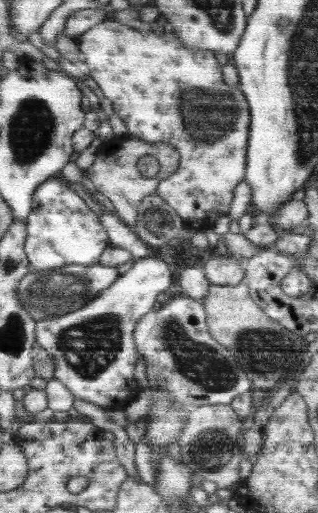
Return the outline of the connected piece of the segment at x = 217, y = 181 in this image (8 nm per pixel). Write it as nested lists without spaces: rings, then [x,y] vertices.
[[[105,20],[95,25],[95,27],[89,28],[85,33],[75,39],[81,51],[82,59],[85,62],[84,68],[86,72],[93,77],[97,82],[97,85],[103,91],[104,96],[113,104],[113,110],[125,124],[128,134],[134,138],[154,143],[154,144],[169,144],[173,145],[175,149],[180,153],[179,167],[163,181],[160,181],[160,187],[157,188],[157,195],[161,196],[184,221],[184,225],[196,230],[212,229],[215,225],[215,221],[223,215],[228,215],[230,203],[233,199],[233,189],[237,187],[238,183],[244,180],[245,173],[245,153],[248,150],[248,139],[251,135],[249,129],[249,107],[247,107],[247,99],[244,96],[244,92],[237,86],[225,85],[223,79],[221,79],[221,67],[213,55],[213,51],[208,49],[191,49],[187,45],[184,45],[180,36],[169,31],[169,35],[153,35],[153,32],[143,35],[143,33],[135,28],[127,25],[117,23],[117,21]]]

